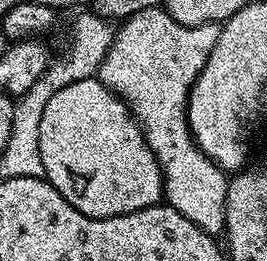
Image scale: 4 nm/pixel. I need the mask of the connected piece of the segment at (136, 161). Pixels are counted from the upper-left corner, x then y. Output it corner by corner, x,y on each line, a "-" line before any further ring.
98,78
72,82
49,98
45,114
41,114
41,162
45,162
43,176
59,191
61,198
89,218
104,220
133,214
160,203
165,196
159,163
153,150
149,150
142,128
127,103

